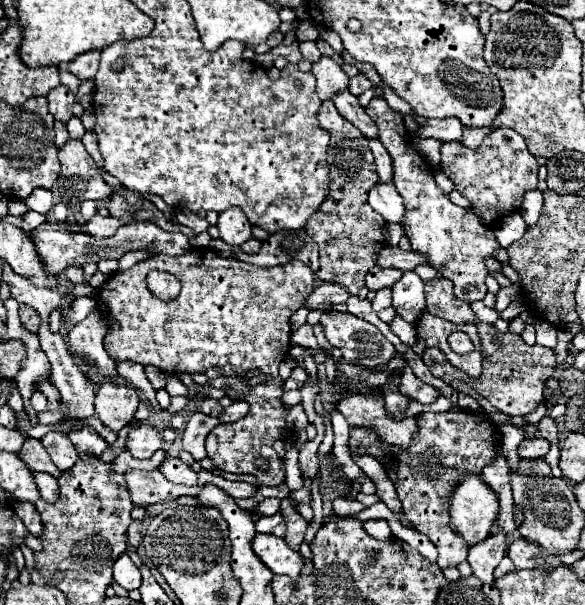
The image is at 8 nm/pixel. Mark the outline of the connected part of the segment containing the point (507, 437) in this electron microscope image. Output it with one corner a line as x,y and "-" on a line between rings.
504,424
500,428
500,446
502,446
502,454
508,458
508,466
514,472
520,456
516,454
518,444
526,438
526,434
536,434
536,424
522,424
522,426
512,426
512,424

